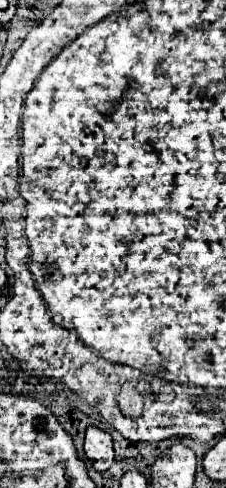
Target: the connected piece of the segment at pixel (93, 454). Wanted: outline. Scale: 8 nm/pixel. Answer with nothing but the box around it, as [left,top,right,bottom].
[84,427,114,471]

